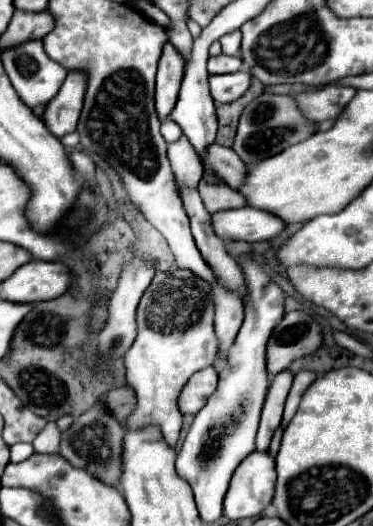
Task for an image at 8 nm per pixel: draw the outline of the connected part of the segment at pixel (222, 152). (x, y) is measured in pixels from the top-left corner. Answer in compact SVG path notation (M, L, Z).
M216 143L212 147L208 147L206 151L206 163L234 189L238 191L242 187L242 183L246 181L246 165L238 159L238 155L234 155L232 149L228 147L218 147Z

